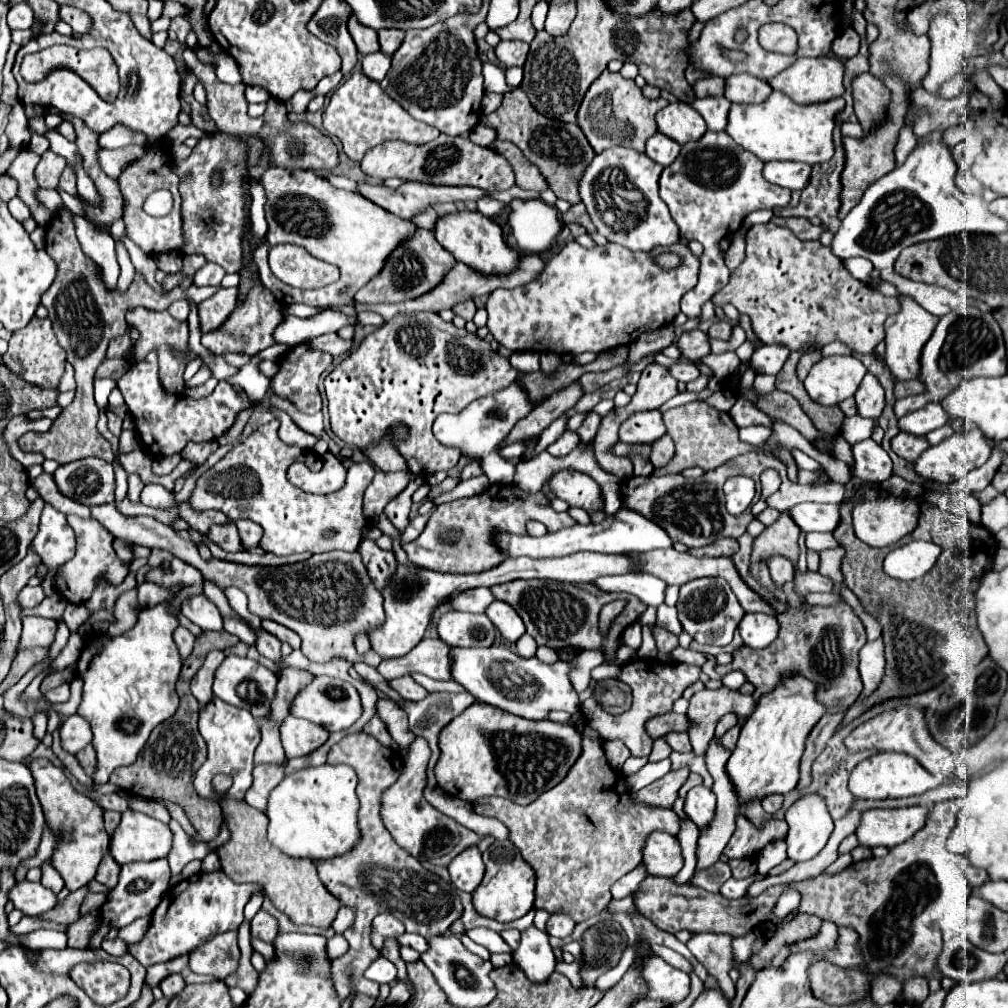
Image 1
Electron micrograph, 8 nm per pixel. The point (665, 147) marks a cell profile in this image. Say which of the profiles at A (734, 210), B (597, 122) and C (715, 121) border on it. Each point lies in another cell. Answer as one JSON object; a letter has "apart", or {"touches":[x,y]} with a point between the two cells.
{"A":{"touches":[675,158]},"B":{"touches":[647,140]},"C":"apart"}

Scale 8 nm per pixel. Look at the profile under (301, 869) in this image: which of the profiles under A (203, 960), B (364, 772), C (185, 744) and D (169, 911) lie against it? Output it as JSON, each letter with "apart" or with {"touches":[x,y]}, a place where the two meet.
{"A":"apart","B":{"touches":[324,884]},"C":{"touches":[222,811]},"D":{"touches":[241,882]}}

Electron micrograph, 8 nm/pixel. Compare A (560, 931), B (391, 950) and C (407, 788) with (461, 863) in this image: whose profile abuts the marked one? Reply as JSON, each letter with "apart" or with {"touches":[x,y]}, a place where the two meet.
{"A":"apart","B":"apart","C":{"touches":[461,852]}}

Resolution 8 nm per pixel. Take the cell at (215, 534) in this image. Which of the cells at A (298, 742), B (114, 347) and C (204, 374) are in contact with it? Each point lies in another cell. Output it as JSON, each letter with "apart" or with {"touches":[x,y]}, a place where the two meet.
{"A":"apart","B":"apart","C":"apart"}

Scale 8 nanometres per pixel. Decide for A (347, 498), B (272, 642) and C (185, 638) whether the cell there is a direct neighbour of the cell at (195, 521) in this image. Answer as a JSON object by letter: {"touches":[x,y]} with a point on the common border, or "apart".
{"A":{"touches":[206,509]},"B":"apart","C":"apart"}

